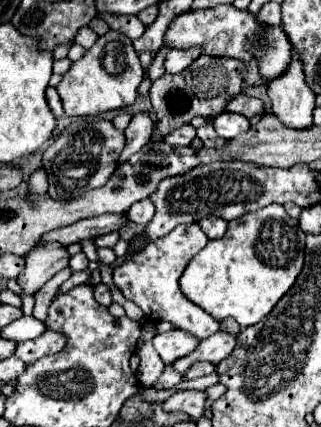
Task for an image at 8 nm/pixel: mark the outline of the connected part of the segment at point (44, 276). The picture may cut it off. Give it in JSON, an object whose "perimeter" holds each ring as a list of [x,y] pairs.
{"perimeter":[[[48,243],[46,247],[36,247],[26,255],[26,269],[18,275],[18,285],[24,295],[34,295],[46,281],[50,281],[58,271],[68,267],[70,255],[58,243]]]}

